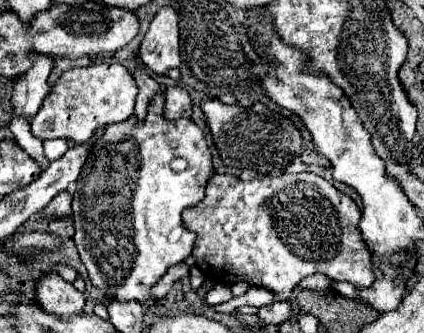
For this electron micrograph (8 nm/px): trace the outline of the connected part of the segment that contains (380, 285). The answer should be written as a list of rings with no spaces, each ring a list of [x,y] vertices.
[[[383,260],[381,268],[383,268],[383,278],[377,278],[371,288],[357,290],[349,282],[335,282],[335,290],[343,296],[359,298],[361,302],[367,302],[371,308],[375,308],[379,312],[387,312],[387,310],[391,310],[391,306],[399,306],[401,298],[405,296],[405,286],[397,286],[393,282],[397,270],[391,264],[387,264]]]

